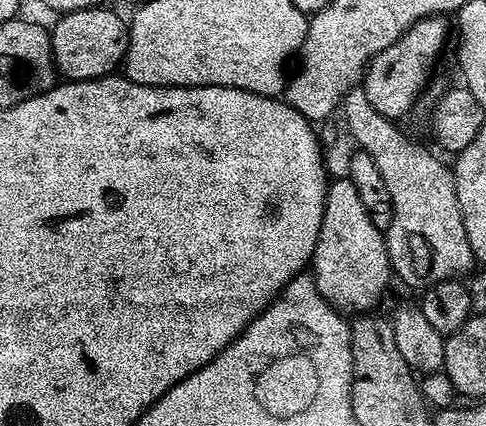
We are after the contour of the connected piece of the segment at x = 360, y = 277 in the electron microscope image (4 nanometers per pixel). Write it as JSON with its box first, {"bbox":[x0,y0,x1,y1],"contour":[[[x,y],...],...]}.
{"bbox":[309,176,393,312],"contour":[[[346,176],[340,178],[340,182],[332,181],[327,187],[325,216],[321,220],[321,232],[317,236],[317,248],[313,252],[309,266],[313,271],[313,277],[321,296],[330,306],[335,307],[340,312],[346,312],[346,310],[371,312],[376,309],[375,305],[382,300],[383,293],[386,292],[391,278],[393,282],[391,261],[387,255],[387,240],[384,231],[375,227],[373,220],[369,220],[367,210],[357,201],[350,178]]]}

